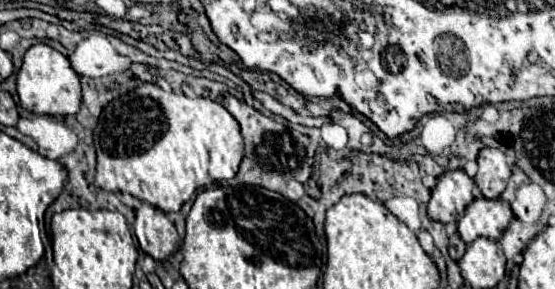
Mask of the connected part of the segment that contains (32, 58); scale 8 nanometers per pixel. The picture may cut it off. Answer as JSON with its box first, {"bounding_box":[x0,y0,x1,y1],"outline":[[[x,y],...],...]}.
{"bounding_box":[16,44,82,116],"outline":[[[34,44],[22,58],[22,68],[16,76],[16,92],[20,98],[20,106],[34,114],[48,116],[68,116],[76,114],[82,104],[80,78],[70,70],[70,62],[58,50],[46,44]]]}

